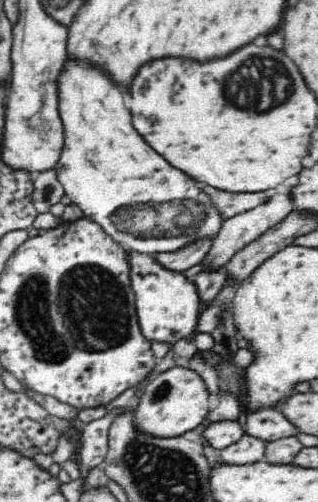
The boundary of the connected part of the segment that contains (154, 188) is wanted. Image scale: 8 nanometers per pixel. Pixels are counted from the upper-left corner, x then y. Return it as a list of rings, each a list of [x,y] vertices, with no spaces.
[[[67,57],[57,79],[57,95],[64,126],[64,146],[57,165],[57,176],[66,196],[83,210],[84,217],[99,223],[126,251],[149,254],[177,251],[201,237],[216,236],[223,219],[219,219],[219,212],[209,202],[206,191],[201,191],[197,181],[189,179],[183,171],[171,167],[133,129],[129,109],[123,103],[123,93],[105,71],[82,59]]]

